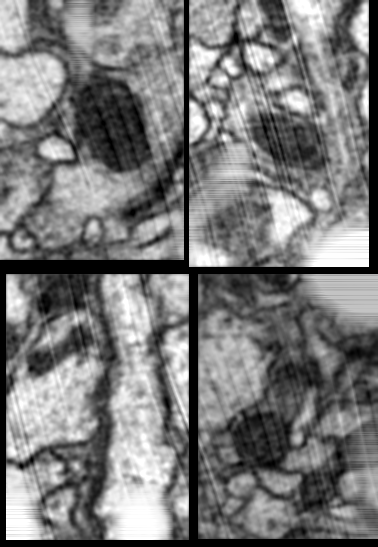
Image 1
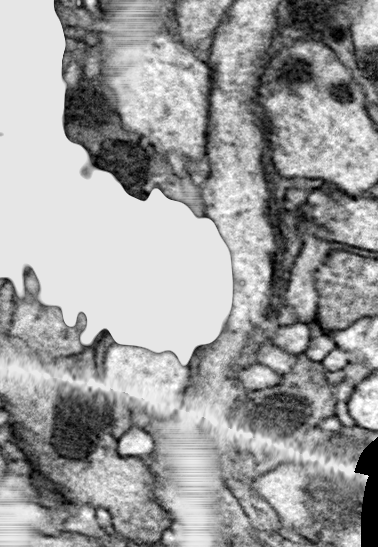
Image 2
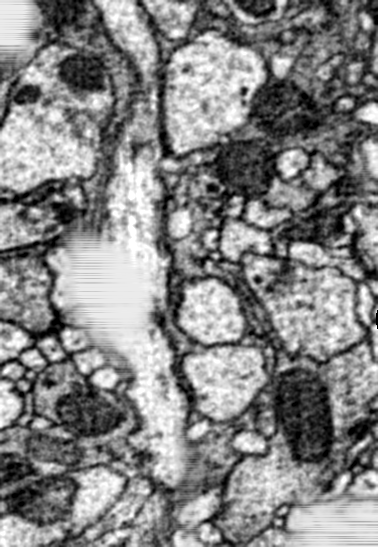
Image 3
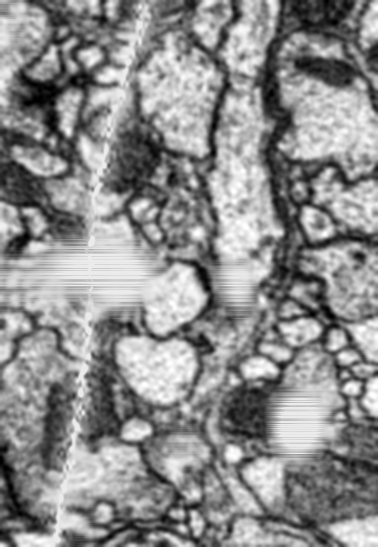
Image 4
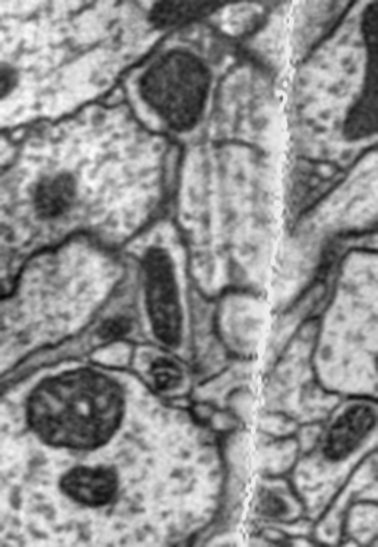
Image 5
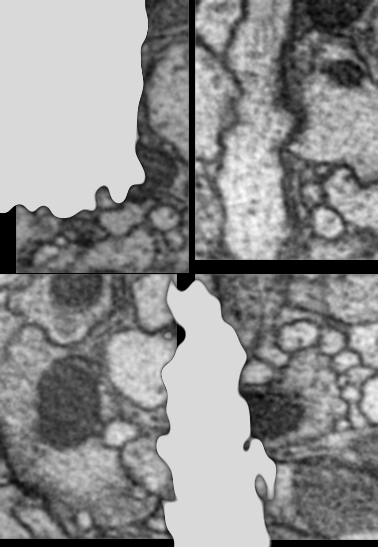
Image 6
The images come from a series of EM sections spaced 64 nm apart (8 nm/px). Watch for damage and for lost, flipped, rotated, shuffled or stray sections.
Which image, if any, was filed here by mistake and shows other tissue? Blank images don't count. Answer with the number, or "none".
5

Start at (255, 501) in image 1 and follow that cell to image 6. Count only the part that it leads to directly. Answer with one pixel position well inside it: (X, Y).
(132, 257)

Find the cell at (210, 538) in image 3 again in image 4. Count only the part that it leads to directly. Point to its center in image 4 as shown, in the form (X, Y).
(179, 512)

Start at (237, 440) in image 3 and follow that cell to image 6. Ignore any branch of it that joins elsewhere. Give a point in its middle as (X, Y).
(117, 432)

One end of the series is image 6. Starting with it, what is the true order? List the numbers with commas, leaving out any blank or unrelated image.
6, 4, 1, 2, 3

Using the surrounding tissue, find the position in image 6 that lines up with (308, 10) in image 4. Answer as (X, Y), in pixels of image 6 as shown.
(319, 10)

